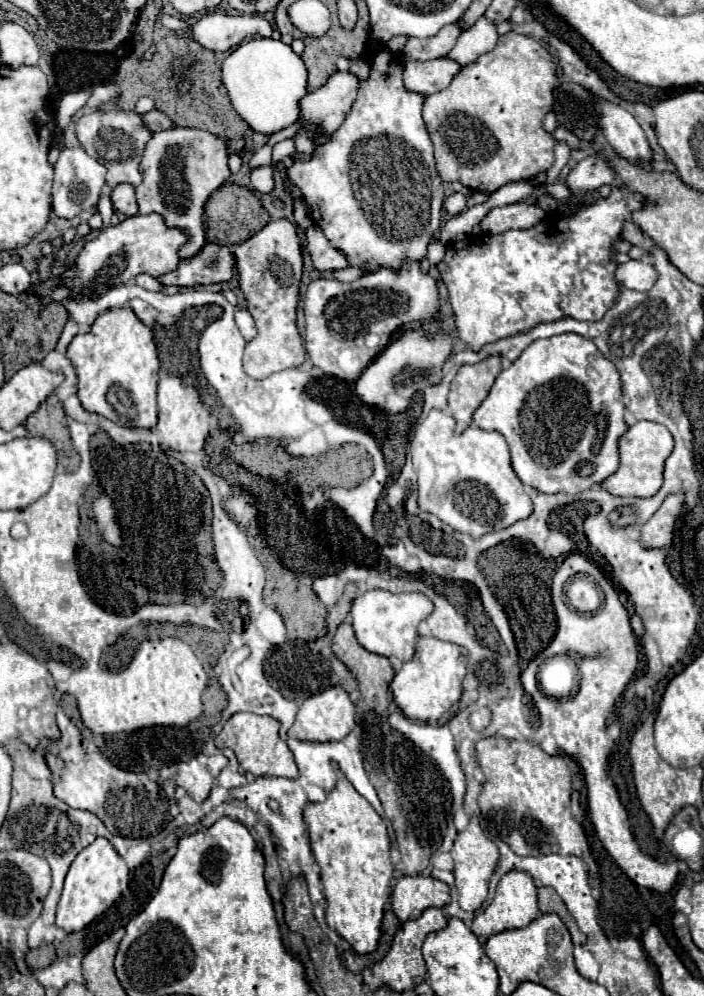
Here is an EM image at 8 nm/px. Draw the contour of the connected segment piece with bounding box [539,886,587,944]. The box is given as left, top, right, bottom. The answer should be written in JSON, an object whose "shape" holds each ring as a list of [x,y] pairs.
{"shape":[[[541,886],[539,888],[539,910],[541,912],[555,912],[567,924],[567,928],[573,936],[573,944],[585,944],[587,936],[579,930],[575,918],[569,914],[565,902],[561,900],[561,896],[551,886]]]}

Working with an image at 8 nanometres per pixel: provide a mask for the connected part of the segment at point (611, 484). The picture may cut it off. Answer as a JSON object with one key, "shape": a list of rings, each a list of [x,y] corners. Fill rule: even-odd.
{"shape":[[[639,420],[637,424],[629,426],[627,432],[619,438],[621,466],[613,476],[609,476],[603,482],[603,488],[615,496],[649,498],[649,496],[657,494],[657,490],[663,484],[663,466],[665,466],[665,460],[669,458],[669,454],[673,452],[673,444],[675,444],[673,436],[663,424]]]}

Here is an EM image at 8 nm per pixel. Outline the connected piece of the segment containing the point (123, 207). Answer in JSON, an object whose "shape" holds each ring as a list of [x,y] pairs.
{"shape":[[[121,184],[111,192],[111,200],[115,210],[119,210],[125,216],[137,216],[139,214],[139,206],[137,206],[137,198],[135,198],[135,188],[131,184]]]}

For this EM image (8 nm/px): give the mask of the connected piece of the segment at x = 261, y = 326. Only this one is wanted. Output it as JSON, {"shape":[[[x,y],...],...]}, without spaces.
{"shape":[[[273,220],[243,244],[233,248],[239,272],[239,288],[245,294],[249,314],[255,320],[257,336],[247,342],[243,366],[251,378],[267,378],[273,372],[297,368],[305,360],[305,348],[297,332],[297,304],[303,274],[303,250],[295,226],[285,220]]]}

